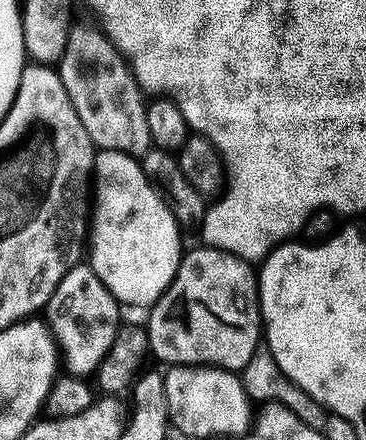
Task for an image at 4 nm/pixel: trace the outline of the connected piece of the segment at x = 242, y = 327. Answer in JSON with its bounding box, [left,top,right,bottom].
[148,246,263,373]

